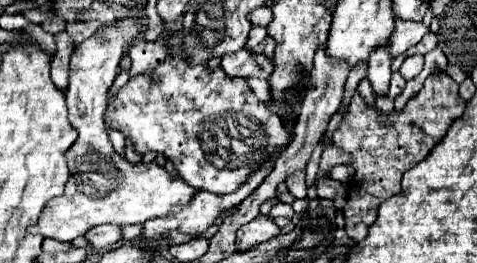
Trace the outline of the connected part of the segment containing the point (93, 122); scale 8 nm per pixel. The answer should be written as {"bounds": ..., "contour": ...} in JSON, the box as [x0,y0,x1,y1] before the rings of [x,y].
{"bounds":[33,18,195,242],"contour":[[[123,18],[113,26],[101,28],[97,36],[81,42],[71,56],[71,72],[67,86],[67,108],[69,122],[79,132],[81,150],[71,150],[69,160],[69,180],[65,184],[65,194],[47,202],[39,224],[33,226],[33,232],[41,232],[45,238],[71,242],[77,236],[83,236],[95,226],[101,224],[143,224],[149,218],[167,216],[169,208],[175,204],[187,204],[195,188],[187,186],[181,178],[171,180],[167,170],[153,164],[129,164],[119,154],[115,154],[107,128],[103,122],[103,112],[107,108],[107,92],[113,86],[119,60],[139,36],[143,26],[141,18]]]}

